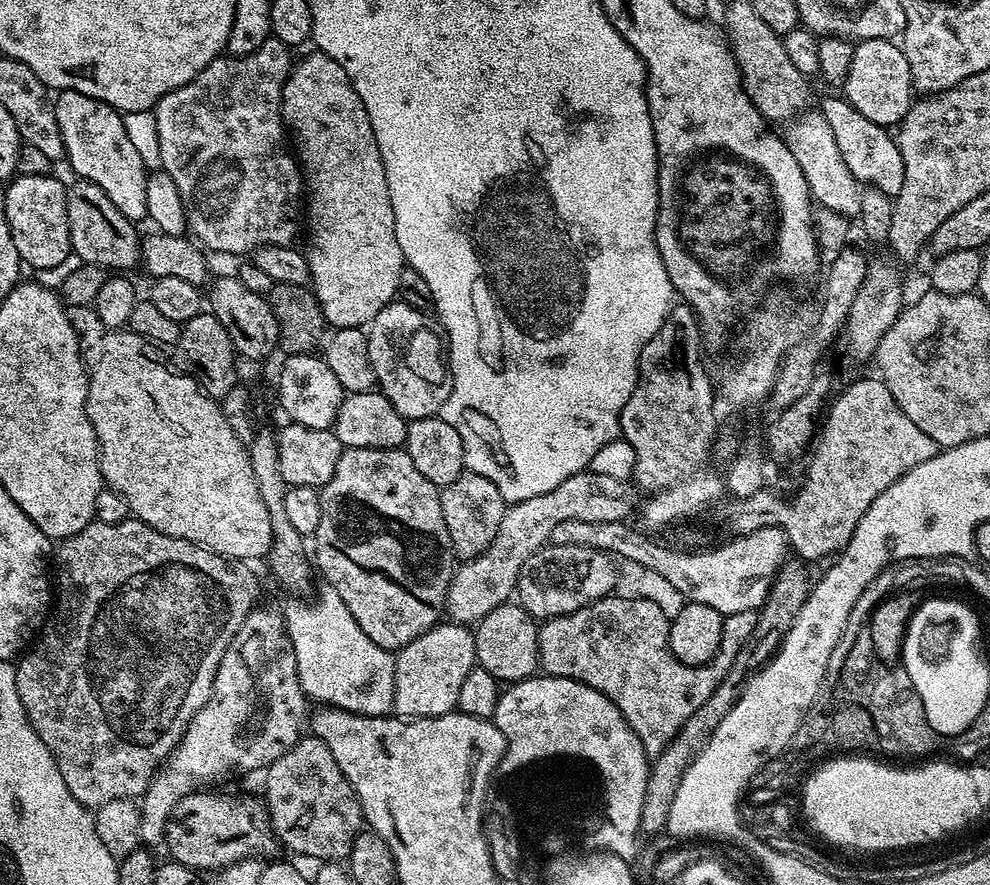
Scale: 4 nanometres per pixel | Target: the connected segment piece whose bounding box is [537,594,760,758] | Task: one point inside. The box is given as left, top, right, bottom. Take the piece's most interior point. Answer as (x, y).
(618, 645)

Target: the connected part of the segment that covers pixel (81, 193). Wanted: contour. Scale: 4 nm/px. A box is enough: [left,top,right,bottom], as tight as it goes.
[67,179,141,270]

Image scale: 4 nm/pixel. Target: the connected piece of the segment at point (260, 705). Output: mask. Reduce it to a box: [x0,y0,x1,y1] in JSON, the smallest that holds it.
[139,607,306,853]

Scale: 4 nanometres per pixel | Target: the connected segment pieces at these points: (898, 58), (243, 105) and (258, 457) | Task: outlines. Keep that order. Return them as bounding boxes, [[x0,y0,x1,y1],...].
[[842,40,914,126],[154,38,302,256],[247,427,314,594]]

